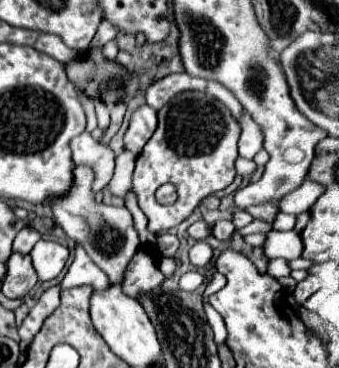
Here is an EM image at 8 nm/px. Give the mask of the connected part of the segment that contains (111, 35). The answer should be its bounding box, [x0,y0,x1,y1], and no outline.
[89,20,118,54]

